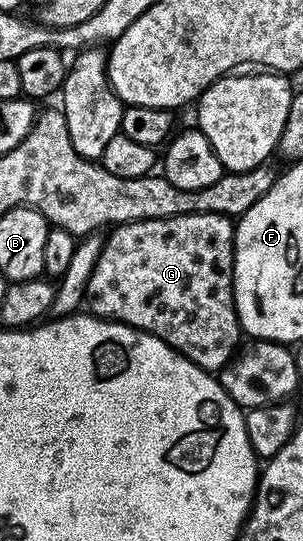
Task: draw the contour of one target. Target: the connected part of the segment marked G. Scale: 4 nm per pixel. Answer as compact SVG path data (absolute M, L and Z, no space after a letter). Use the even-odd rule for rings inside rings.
M185 214L164 220L134 220L128 224L112 227L106 233L103 249L97 258L97 266L93 266L93 274L87 287L86 307L90 315L99 316L103 320L116 320L119 324L127 324L130 328L139 328L143 332L161 338L170 347L175 348L185 358L189 358L199 368L212 374L218 373L236 355L240 347L239 315L235 309L235 291L233 290L233 262L235 261L235 224L232 217L221 214Z

